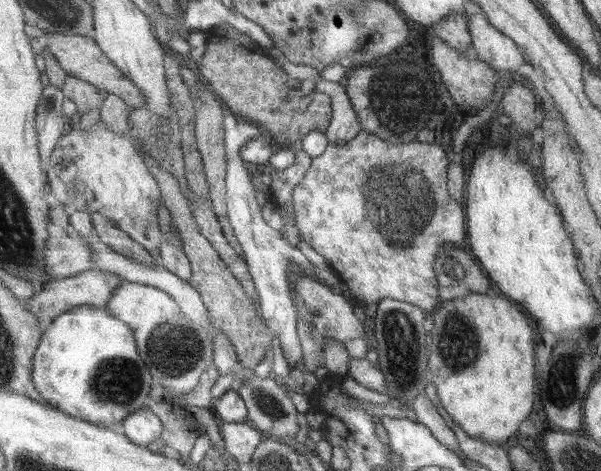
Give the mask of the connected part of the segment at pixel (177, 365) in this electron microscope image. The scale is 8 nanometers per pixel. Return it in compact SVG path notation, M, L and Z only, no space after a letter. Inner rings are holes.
M123 281L107 309L113 313L113 317L125 321L135 331L141 357L149 365L155 381L169 387L175 395L189 395L201 383L207 367L215 363L215 345L211 333L203 325L191 321L181 311L181 305L173 301L173 295L161 291L159 287Z

